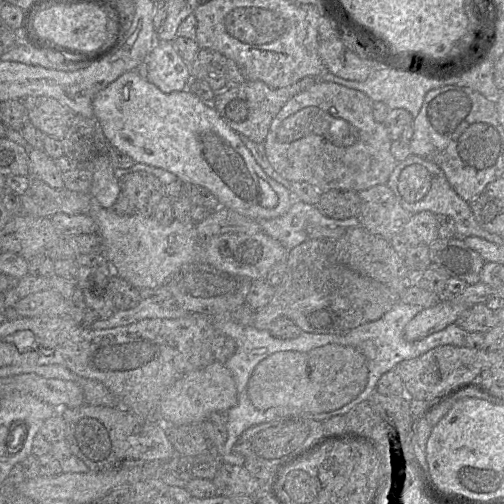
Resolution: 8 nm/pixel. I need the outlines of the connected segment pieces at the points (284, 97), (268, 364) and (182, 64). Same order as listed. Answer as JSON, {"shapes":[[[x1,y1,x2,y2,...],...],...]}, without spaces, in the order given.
{"shapes":[[[305,77,284,88,271,88,260,81,246,81,236,87,216,94,213,107,225,123,240,136,245,136,258,144,264,143,272,120,285,103,293,96,308,89,318,80,318,78,314,77]],[[398,302,383,317,360,325,346,334,316,334,303,332,294,339,278,339,269,330,259,330,253,326,239,325,229,316,212,316,213,325,220,335,236,341,235,353,224,363,231,371,237,388,237,403,228,410,225,424,228,439,220,449,222,464,244,466,245,457,234,451,234,446,247,429,283,417,307,417,325,422,335,416,344,416,361,402,368,402,375,392,378,380,392,371,402,361,419,357,427,351,443,345,465,346,466,333,457,324,421,340,408,342,404,339,404,328,422,309,421,307]],[[160,40,145,61,149,66,147,79,163,92,188,90,190,64,183,60,173,42]]]}

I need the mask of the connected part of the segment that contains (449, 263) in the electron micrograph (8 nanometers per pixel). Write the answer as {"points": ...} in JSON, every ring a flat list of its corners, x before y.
{"points":[[461,237,438,238,429,245,431,266,440,269,448,278,457,278,467,285,480,282,480,272,485,264,483,258,470,248]]}

